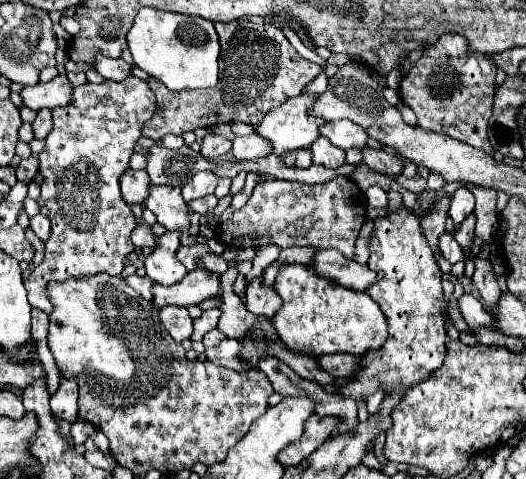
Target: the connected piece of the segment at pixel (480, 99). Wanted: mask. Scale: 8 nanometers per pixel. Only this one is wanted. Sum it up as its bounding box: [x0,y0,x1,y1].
[398,35,496,153]

